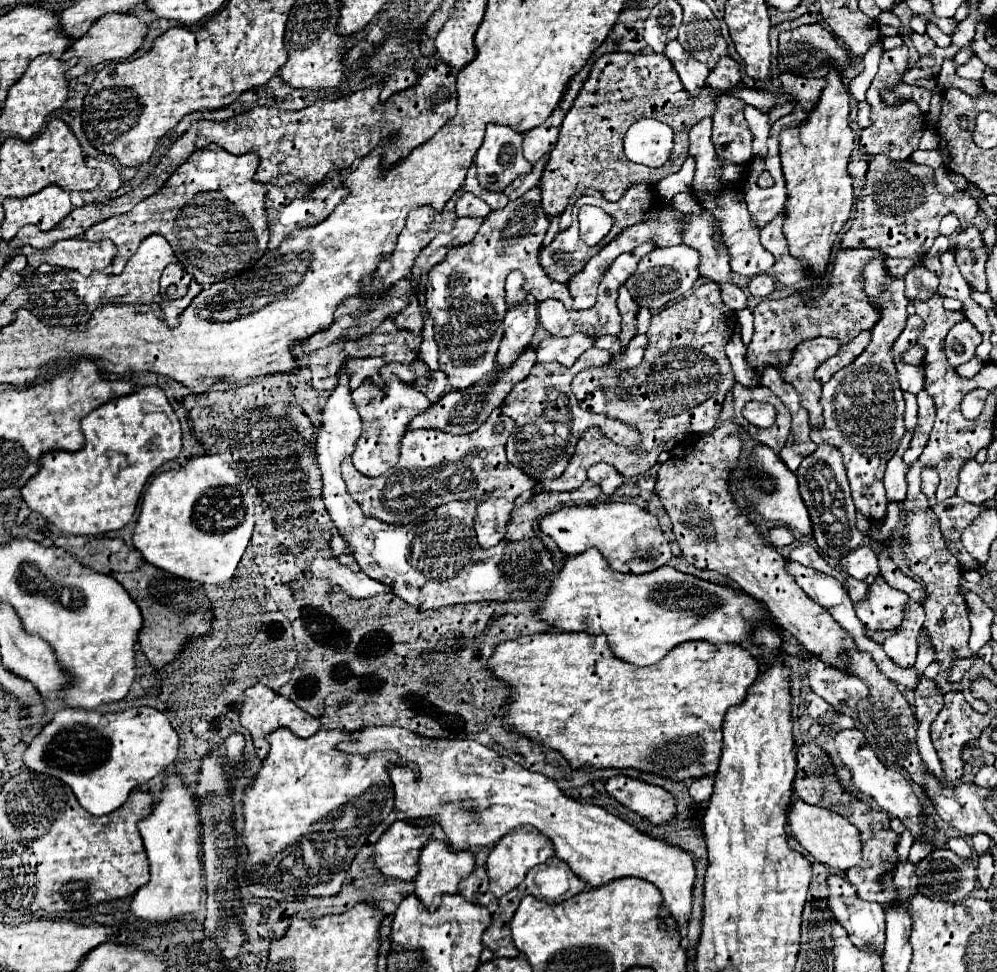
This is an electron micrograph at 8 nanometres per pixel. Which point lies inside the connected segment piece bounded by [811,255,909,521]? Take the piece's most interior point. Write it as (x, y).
(863, 407)

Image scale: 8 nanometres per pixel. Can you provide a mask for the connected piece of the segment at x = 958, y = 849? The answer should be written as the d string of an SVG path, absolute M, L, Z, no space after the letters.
M951 837L949 839L949 849L951 851L955 851L957 855L961 855L961 857L969 857L971 853L971 847L969 847L969 843L963 839L963 837Z

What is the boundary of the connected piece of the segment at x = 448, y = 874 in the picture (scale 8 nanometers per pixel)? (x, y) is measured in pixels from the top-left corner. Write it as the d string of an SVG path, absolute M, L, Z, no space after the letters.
M429 839L429 843L423 847L419 857L419 875L415 877L415 895L433 911L445 893L457 893L457 885L461 879L471 875L475 867L475 855L469 851L453 851L445 841Z

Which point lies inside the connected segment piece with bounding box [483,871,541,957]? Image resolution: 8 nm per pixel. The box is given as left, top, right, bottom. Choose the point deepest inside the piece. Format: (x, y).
(498, 937)

